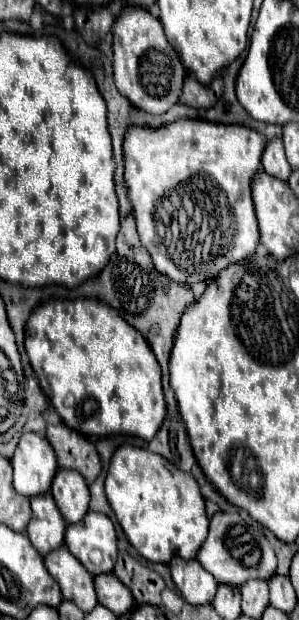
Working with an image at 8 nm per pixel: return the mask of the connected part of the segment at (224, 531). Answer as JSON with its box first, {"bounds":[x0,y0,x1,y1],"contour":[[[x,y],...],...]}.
{"bounds":[197,512,277,586],"contour":[[[217,512],[211,518],[209,536],[203,542],[197,560],[201,562],[203,568],[207,568],[207,572],[215,576],[219,584],[227,584],[227,586],[243,586],[247,580],[255,580],[255,578],[269,580],[277,568],[277,558],[269,540],[263,534],[263,526],[243,520],[239,512],[233,514]]]}

